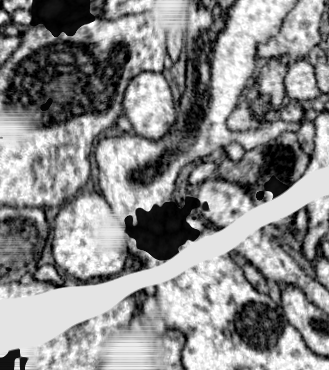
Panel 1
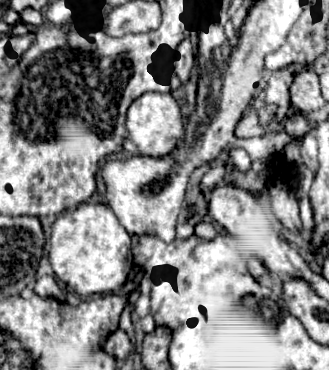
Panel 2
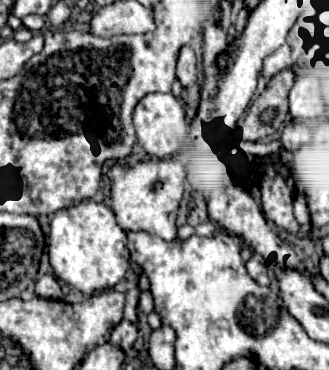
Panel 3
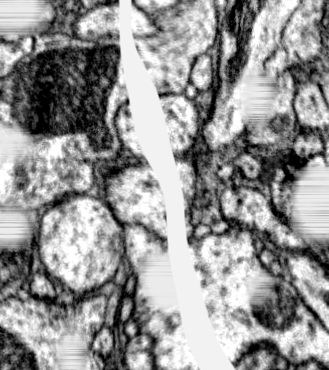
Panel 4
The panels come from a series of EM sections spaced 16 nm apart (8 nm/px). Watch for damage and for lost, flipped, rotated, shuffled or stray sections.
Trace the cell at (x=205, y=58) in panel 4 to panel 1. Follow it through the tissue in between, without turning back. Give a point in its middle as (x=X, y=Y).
(x=175, y=42)

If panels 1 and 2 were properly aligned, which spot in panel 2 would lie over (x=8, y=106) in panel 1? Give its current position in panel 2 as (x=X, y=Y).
(x=14, y=118)

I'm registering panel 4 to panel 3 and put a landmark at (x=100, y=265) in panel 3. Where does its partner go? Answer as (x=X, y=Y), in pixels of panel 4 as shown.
(x=92, y=262)

